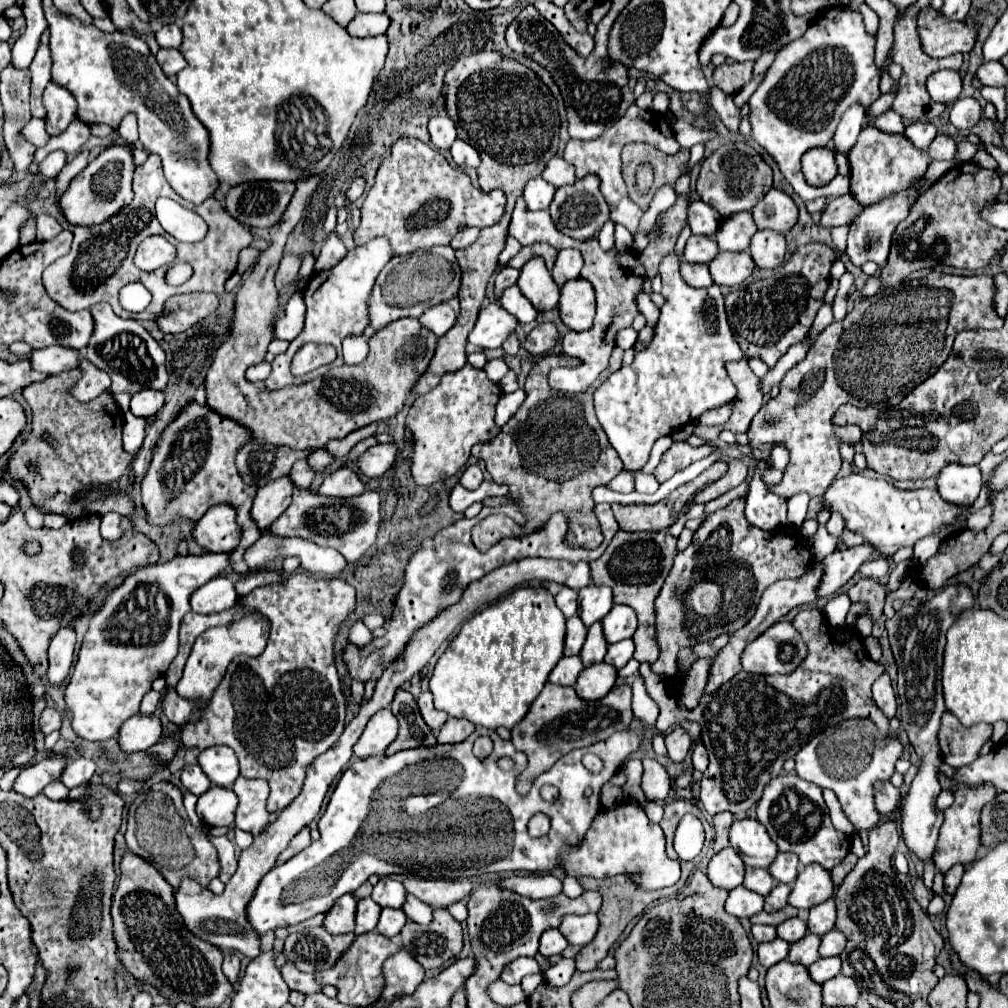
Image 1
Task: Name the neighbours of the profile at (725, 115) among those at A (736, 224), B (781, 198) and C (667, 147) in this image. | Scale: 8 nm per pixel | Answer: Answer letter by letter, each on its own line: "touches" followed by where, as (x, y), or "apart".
A: apart
B: apart
C: apart

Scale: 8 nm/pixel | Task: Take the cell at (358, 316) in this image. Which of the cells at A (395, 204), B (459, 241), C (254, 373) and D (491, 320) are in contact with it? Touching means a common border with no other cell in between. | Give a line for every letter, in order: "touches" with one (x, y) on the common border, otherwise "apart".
A: touches (380, 236)
B: apart
C: touches (269, 373)
D: apart

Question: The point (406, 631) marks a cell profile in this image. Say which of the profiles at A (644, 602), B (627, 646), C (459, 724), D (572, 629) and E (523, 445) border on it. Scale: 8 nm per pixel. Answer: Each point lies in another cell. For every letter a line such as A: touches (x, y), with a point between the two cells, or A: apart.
A: touches (604, 549)
B: apart
C: apart
D: apart
E: touches (567, 529)

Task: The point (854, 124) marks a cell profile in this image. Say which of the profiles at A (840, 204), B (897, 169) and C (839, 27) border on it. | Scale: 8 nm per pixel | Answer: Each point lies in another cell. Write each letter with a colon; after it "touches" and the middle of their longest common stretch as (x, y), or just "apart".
A: apart
B: touches (857, 138)
C: touches (846, 111)

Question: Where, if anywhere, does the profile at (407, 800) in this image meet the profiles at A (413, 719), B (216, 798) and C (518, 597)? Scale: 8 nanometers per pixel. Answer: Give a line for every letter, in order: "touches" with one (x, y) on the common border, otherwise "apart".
A: touches (410, 749)
B: apart
C: touches (486, 727)

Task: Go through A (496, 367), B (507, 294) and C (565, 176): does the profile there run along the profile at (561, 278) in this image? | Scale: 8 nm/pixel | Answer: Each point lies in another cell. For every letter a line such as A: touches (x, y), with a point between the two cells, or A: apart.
A: apart
B: apart
C: apart

